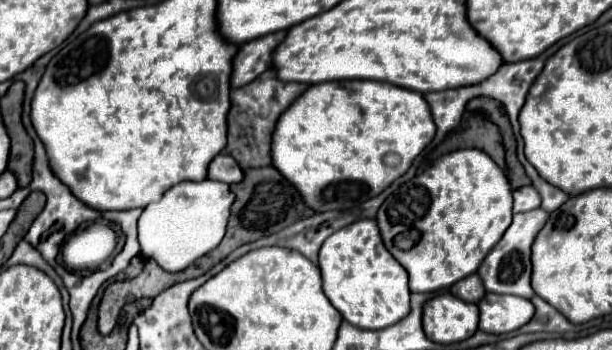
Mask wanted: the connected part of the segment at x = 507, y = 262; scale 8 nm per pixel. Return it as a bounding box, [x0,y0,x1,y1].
[478,208,548,298]

